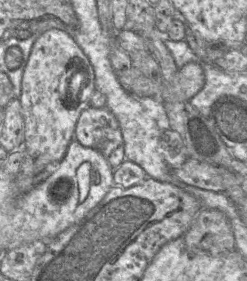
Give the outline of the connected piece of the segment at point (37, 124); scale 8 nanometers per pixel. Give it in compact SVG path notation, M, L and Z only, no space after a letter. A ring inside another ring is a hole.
M55 28L42 33L33 44L22 77L22 92L19 99L24 119L24 146L22 148L24 152L34 159L40 155L48 155L52 163L59 163L74 139L77 120L81 112L90 106L95 90L93 66L72 36L67 31ZM74 85L80 86L77 101L72 91Z

